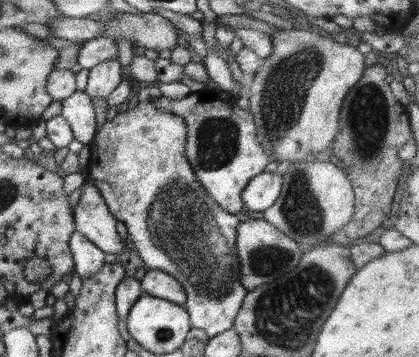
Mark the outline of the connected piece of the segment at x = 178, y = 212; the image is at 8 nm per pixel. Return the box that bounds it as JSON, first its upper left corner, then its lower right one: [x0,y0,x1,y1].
[87,99,247,338]

